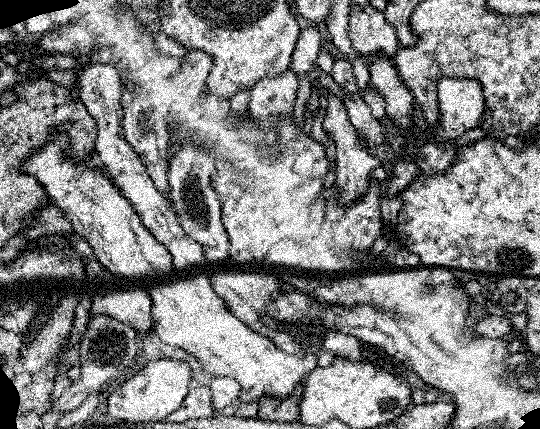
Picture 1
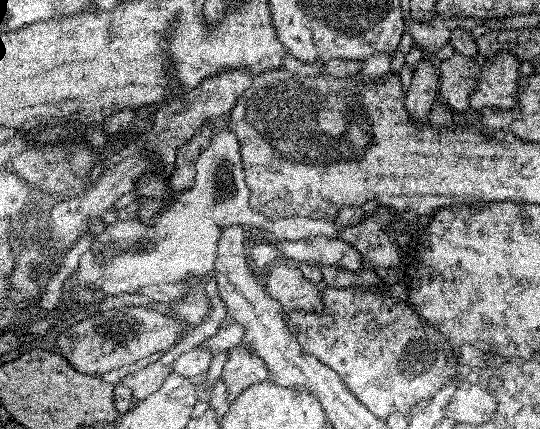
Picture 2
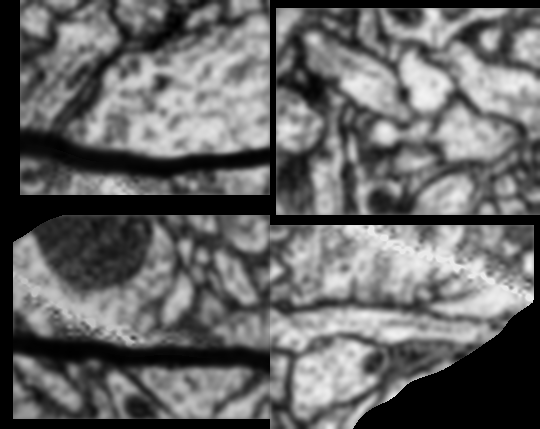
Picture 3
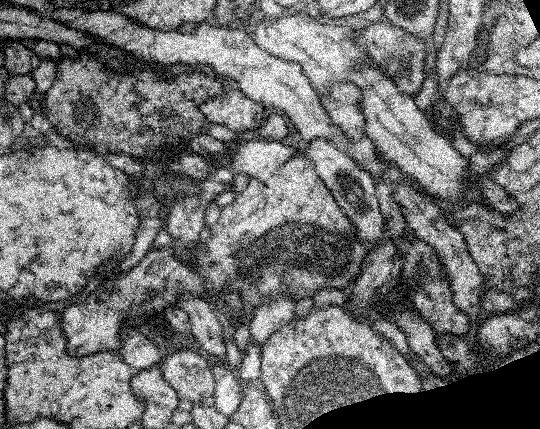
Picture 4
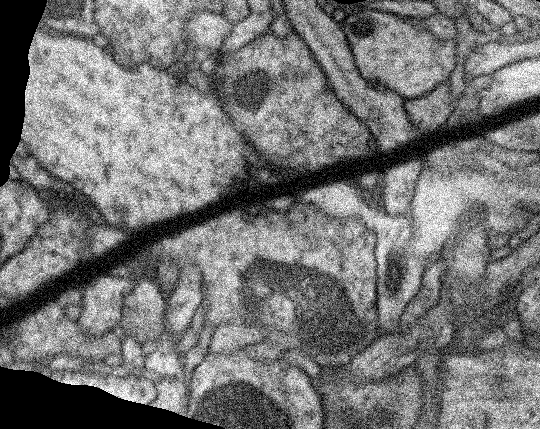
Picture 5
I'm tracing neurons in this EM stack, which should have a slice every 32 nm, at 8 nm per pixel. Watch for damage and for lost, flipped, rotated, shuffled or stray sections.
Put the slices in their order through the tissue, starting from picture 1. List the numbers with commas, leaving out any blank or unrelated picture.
1, 4, 3, 5, 2

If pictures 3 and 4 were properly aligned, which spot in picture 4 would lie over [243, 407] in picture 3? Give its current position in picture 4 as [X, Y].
[250, 167]

